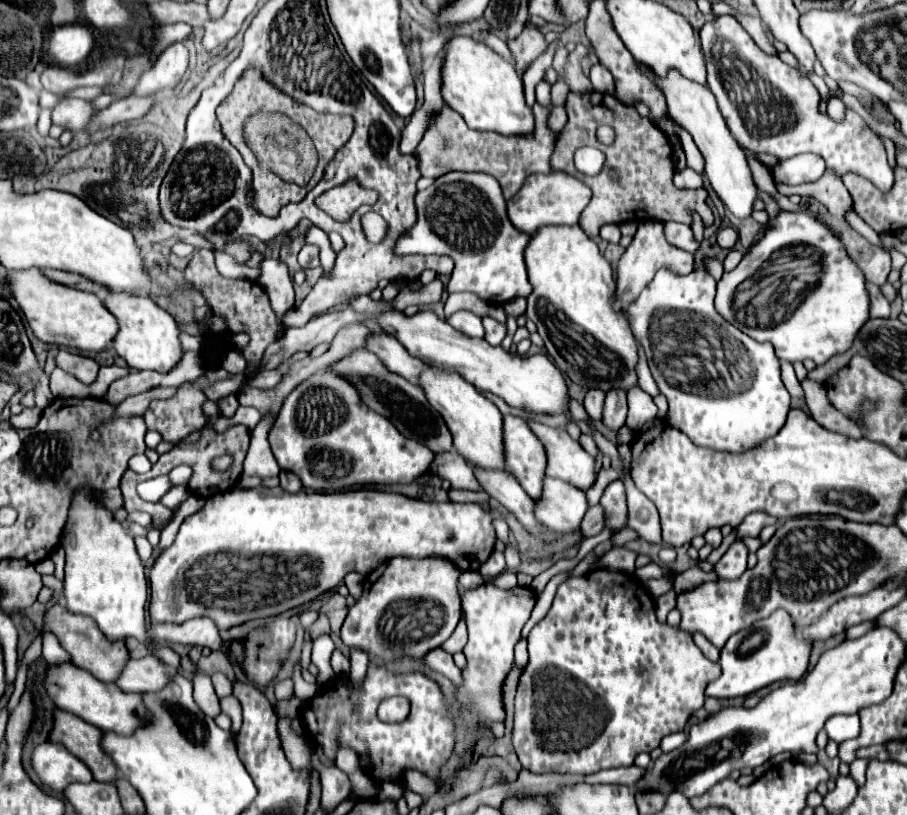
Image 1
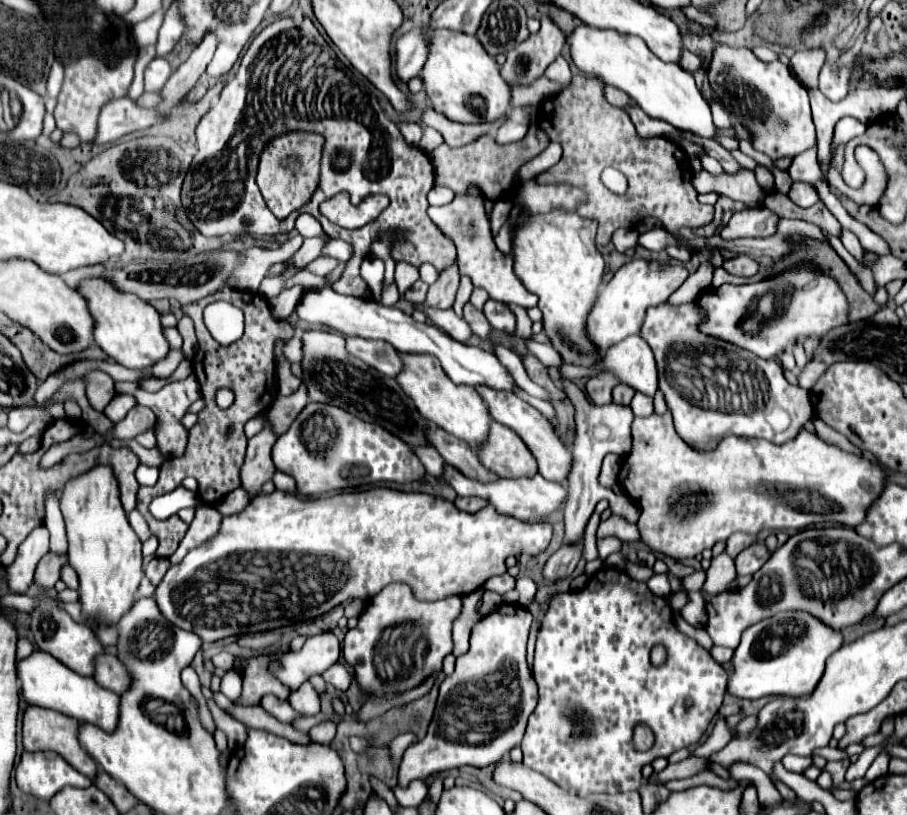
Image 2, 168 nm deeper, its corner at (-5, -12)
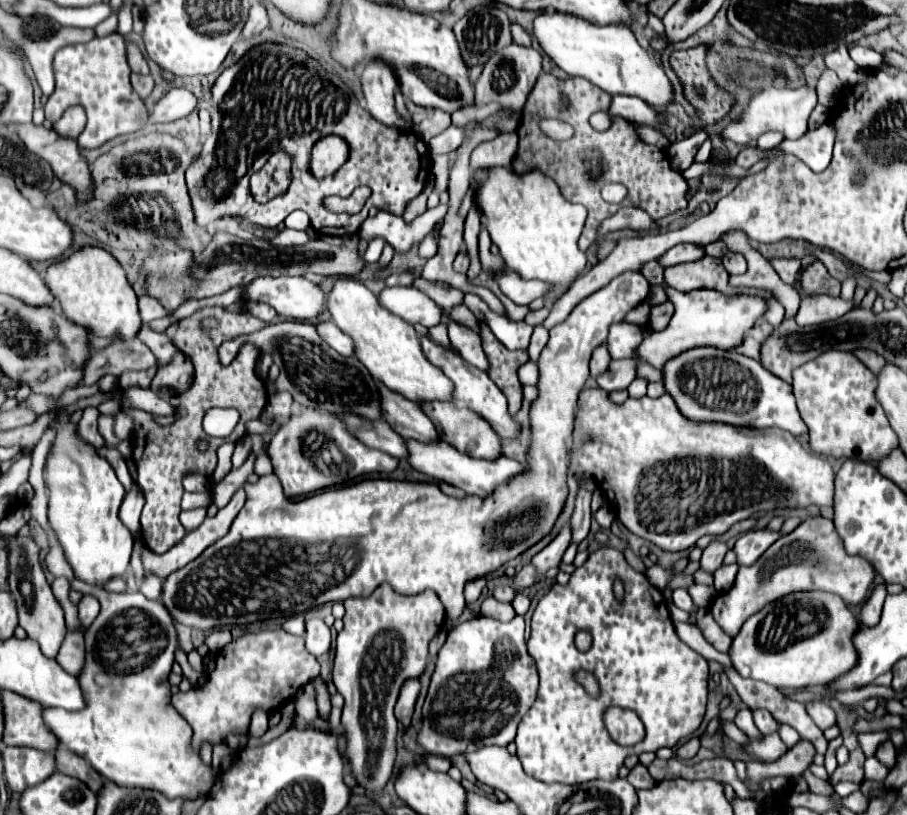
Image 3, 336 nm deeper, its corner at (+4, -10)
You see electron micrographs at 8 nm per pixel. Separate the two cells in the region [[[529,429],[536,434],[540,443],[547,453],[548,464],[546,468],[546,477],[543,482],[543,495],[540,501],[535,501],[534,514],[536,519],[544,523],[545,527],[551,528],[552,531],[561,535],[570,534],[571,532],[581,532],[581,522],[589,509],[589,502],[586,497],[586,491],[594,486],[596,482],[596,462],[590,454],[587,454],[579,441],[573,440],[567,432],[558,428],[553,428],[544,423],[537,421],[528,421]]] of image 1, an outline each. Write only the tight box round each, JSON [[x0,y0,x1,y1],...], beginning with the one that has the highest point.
[[528,421,596,490],[534,477,589,535]]

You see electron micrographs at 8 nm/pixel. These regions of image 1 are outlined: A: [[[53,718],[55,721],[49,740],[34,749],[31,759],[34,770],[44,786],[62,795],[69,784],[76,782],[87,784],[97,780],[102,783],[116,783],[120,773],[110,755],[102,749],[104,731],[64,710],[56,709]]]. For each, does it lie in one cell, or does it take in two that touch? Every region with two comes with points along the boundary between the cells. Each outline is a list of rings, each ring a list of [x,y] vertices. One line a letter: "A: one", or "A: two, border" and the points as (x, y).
A: two, border (48, 740), (59, 741), (89, 769), (94, 779)

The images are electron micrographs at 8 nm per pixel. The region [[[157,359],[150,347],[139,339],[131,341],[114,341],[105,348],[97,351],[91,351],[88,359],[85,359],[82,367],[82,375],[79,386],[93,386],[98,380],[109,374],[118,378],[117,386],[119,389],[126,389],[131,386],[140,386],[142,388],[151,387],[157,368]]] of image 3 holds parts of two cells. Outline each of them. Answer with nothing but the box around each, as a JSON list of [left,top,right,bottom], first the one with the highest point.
[[79,340,156,386],[117,368,157,389]]

